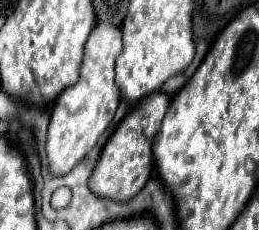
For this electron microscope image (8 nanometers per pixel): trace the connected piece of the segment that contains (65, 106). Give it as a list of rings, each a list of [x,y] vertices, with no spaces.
[[[97,23],[91,31],[85,57],[81,65],[79,81],[67,87],[55,101],[49,133],[47,133],[47,159],[49,171],[53,175],[69,173],[97,143],[101,133],[113,121],[117,105],[121,101],[121,91],[115,83],[115,61],[121,55],[121,29],[113,23]]]

